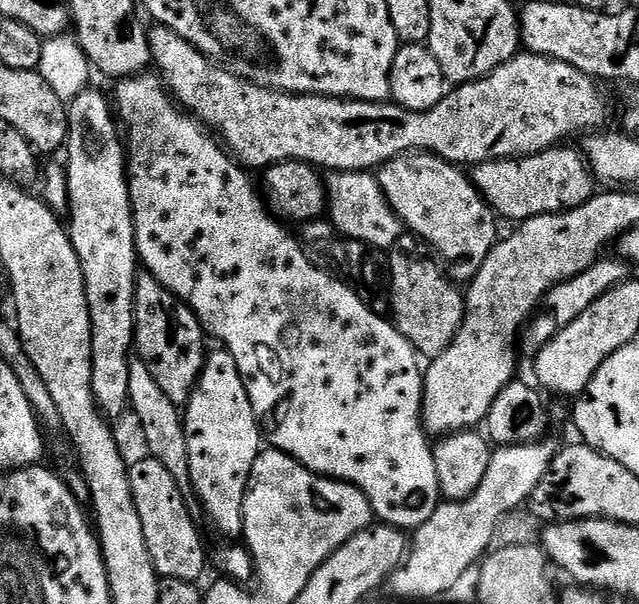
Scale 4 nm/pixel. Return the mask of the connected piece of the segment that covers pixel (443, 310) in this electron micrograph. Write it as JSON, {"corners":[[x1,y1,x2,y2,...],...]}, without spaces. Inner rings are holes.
{"corners":[[404,254,391,255,392,294,390,318,402,336,410,340,416,353,425,359,438,357,454,340,464,319,465,291,460,290,432,262,415,262]]}

